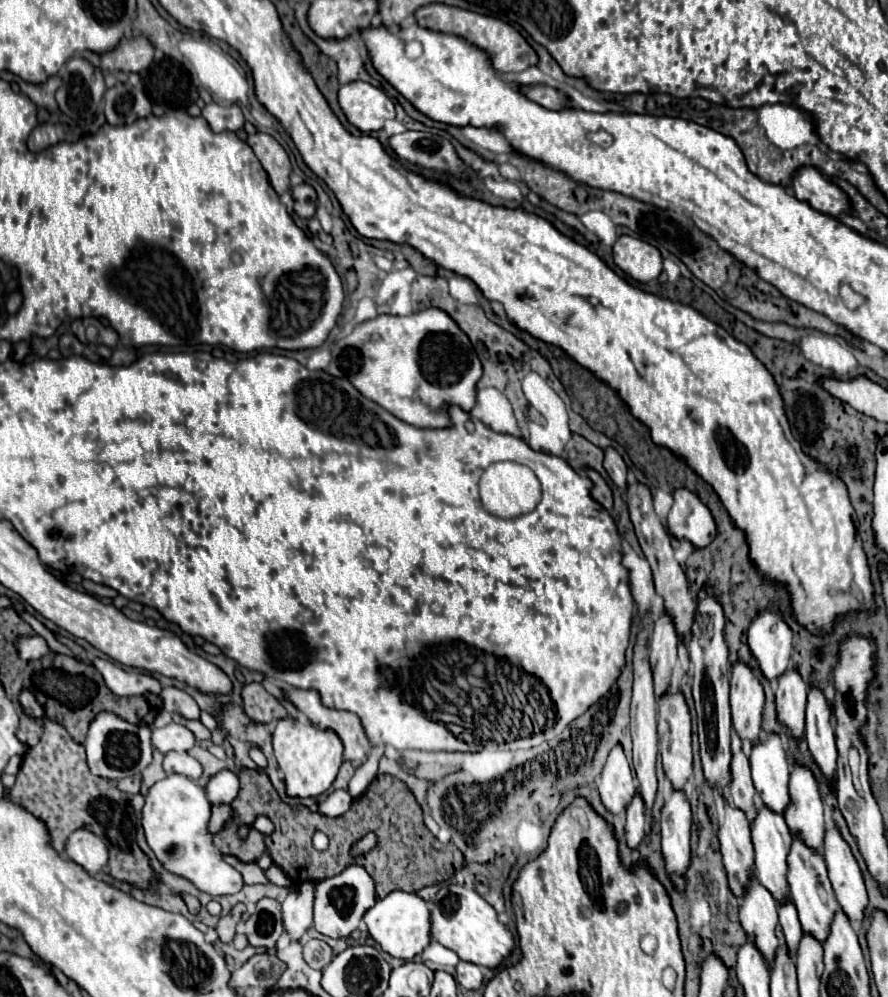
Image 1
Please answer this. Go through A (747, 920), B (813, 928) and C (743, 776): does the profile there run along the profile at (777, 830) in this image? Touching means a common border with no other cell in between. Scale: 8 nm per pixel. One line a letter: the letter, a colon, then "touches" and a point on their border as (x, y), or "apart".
A: touches (767, 889)
B: touches (788, 870)
C: touches (756, 813)

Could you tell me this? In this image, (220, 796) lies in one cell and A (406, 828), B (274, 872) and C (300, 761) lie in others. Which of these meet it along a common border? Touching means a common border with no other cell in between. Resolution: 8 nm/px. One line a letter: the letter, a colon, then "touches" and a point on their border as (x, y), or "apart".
A: touches (239, 788)
B: apart
C: apart

